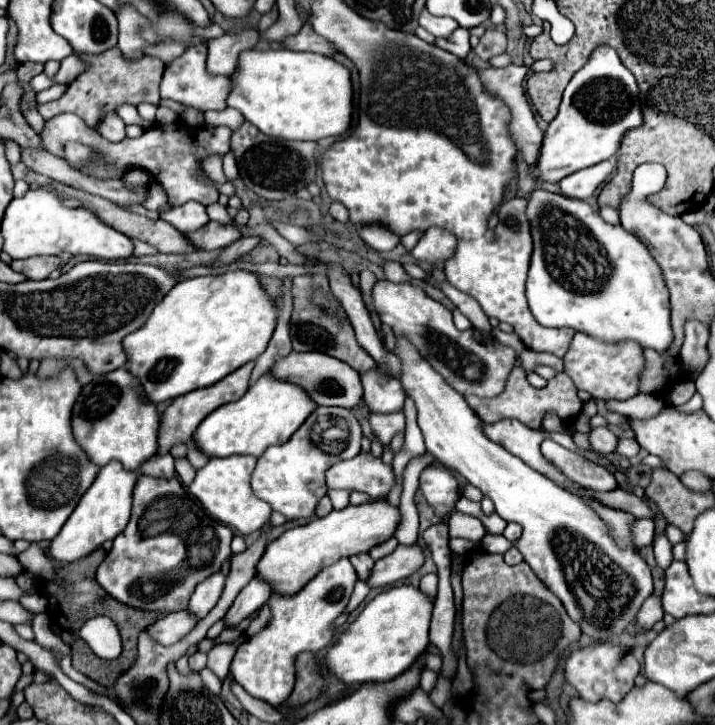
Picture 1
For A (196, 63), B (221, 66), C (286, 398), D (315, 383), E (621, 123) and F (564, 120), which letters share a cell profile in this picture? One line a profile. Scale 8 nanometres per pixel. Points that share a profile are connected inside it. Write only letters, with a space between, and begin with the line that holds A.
A
B
C
D
E F

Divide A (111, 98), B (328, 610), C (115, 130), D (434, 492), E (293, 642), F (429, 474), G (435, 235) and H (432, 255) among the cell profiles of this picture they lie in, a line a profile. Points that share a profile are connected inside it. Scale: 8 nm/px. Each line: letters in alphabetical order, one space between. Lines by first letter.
A
B E
C
D F
G H

